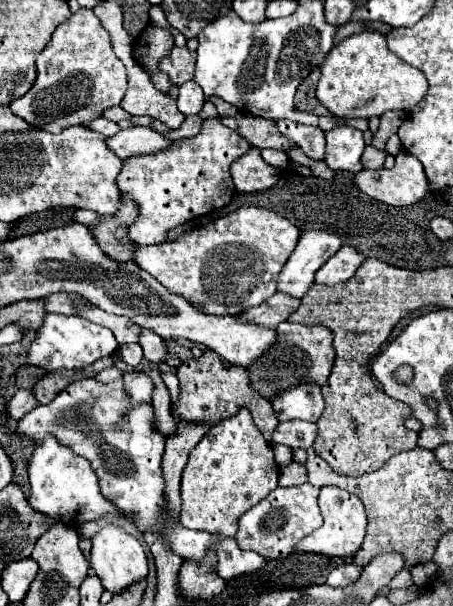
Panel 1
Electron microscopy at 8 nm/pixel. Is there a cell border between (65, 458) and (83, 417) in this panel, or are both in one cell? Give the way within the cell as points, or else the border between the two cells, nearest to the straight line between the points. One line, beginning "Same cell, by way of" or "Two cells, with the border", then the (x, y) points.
Two cells, with the border (36, 446), (40, 445), (44, 438), (55, 437), (61, 445), (67, 446), (71, 451), (85, 457), (89, 461), (93, 471), (97, 474), (98, 481)

